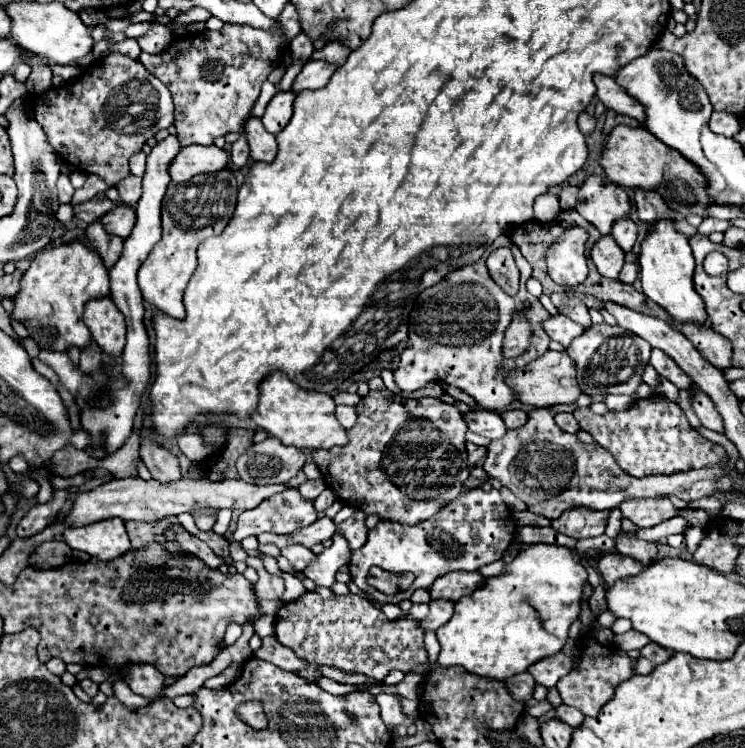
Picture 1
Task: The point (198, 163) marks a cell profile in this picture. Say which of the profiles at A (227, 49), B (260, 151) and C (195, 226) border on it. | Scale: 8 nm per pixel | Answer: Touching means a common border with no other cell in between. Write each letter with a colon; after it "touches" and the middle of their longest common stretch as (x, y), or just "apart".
A: touches (197, 144)
B: apart
C: touches (197, 175)

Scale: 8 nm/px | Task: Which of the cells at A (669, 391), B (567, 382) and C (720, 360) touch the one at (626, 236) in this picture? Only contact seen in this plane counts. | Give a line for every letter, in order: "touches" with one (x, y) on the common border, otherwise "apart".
A: apart
B: apart
C: apart

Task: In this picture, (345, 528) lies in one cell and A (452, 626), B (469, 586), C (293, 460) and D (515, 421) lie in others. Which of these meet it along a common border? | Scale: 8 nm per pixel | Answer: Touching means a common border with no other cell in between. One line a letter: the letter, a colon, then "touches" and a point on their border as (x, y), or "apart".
A: apart
B: apart
C: apart
D: apart

